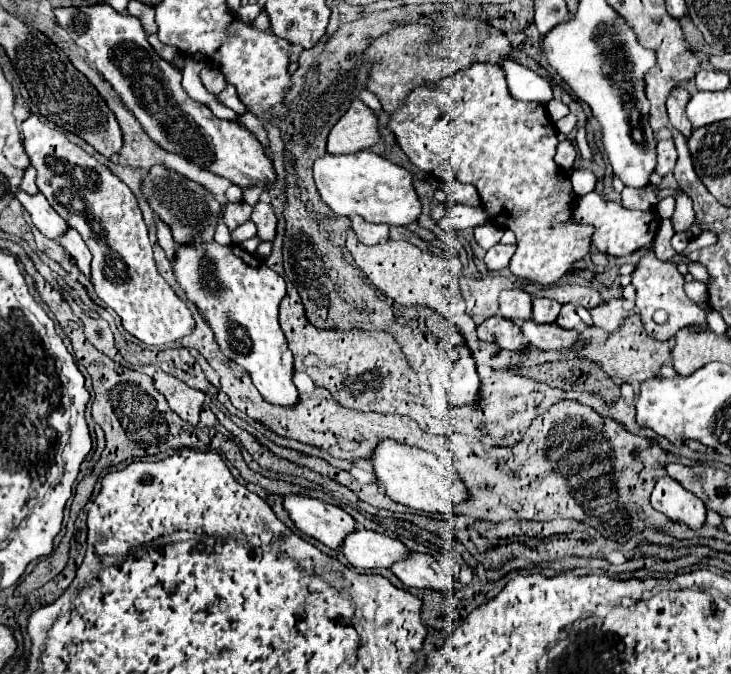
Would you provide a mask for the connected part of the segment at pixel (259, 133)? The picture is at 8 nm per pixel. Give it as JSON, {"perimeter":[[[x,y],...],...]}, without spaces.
{"perimeter":[[[244,112],[244,114],[238,114],[238,120],[248,128],[248,130],[252,130],[254,132],[254,136],[264,144],[266,142],[266,130],[264,130],[264,126],[262,126],[262,122],[258,120],[258,116],[256,114],[252,114],[252,112]]]}

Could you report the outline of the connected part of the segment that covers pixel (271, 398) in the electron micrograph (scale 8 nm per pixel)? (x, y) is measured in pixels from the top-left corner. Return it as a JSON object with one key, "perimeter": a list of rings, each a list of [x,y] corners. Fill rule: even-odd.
{"perimeter":[[[214,240],[176,244],[172,266],[176,282],[186,298],[198,306],[222,354],[250,374],[268,402],[292,406],[298,398],[298,390],[292,384],[294,360],[278,324],[278,304],[286,296],[284,278],[242,246],[222,246]]]}

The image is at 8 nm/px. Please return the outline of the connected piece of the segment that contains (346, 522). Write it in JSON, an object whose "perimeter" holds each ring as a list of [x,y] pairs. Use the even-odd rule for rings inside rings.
{"perimeter":[[[288,494],[282,496],[282,506],[302,534],[320,540],[332,550],[338,550],[346,532],[356,528],[356,522],[350,514],[316,498]]]}

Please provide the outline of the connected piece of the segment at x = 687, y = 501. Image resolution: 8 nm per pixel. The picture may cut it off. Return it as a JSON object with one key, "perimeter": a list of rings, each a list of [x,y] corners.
{"perimeter":[[[660,476],[652,490],[652,506],[664,512],[670,520],[688,524],[690,528],[700,528],[706,520],[706,506],[698,496],[682,488],[674,478]]]}

